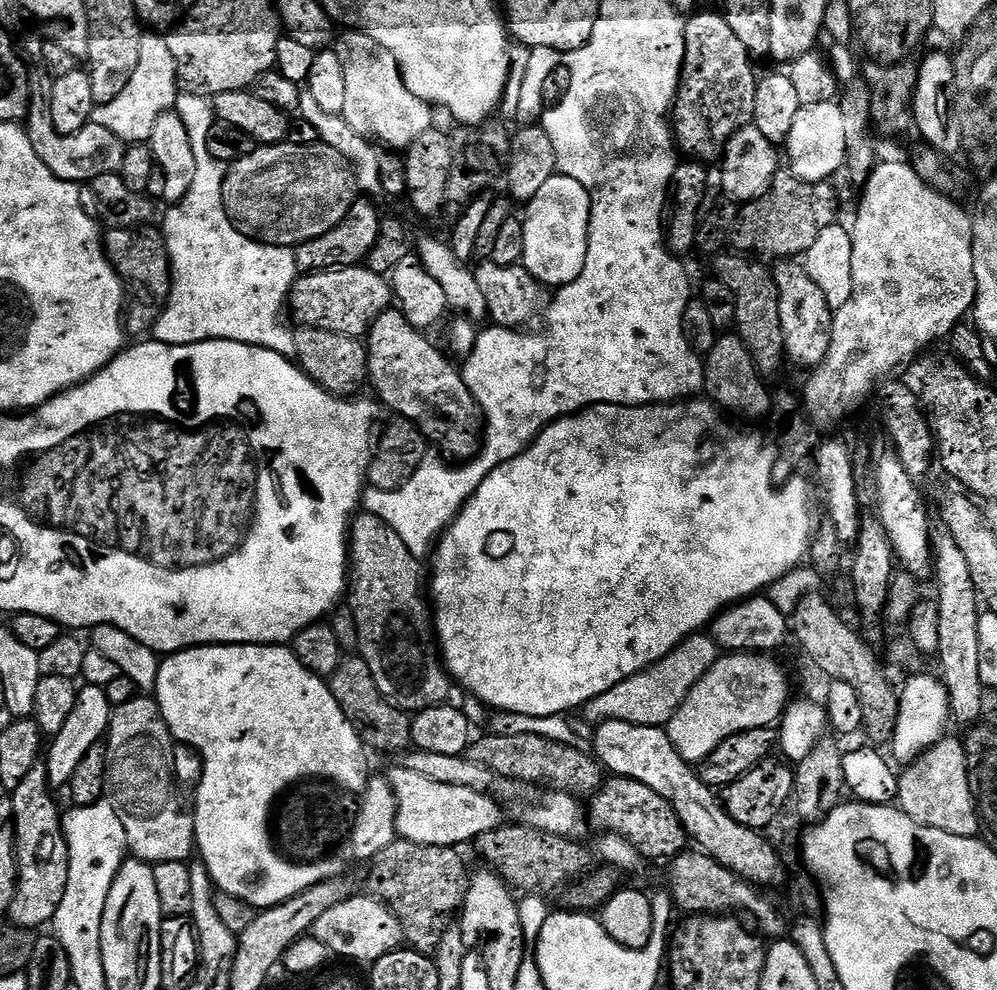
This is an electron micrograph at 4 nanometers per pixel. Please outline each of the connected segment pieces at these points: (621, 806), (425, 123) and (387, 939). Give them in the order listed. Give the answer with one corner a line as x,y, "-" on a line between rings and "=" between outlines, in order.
612,778
603,788
591,797
592,805
587,806
586,816
601,833
612,833
626,839
640,852
645,861
665,860
671,862
689,847
688,831
682,826
678,814
674,814
674,806
666,802
650,786
642,786
642,782
=
344,30
339,33
334,50
338,54
338,58
344,61
344,73
346,74
346,106
343,118
358,135
364,136
365,139
375,142
377,145
385,144
388,147
385,149
388,150
406,150
414,142
418,142
418,138
422,138
422,134
433,131
434,109
432,105
414,98
414,94
410,94
410,90
406,90
398,62
394,58
394,54
390,54
390,50
386,50
386,46
378,46
378,42
374,42
374,38
370,38
365,32
=
371,894
351,896
346,902
326,910
326,914
314,922
311,935
322,941
333,957
345,956
348,960
367,962
374,962
387,952
397,951
404,940
404,931
391,908

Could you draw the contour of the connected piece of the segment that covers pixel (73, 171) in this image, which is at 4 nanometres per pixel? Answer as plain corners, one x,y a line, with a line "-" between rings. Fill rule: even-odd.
36,66
31,69
30,79
32,81
32,101
26,121
26,131
34,150
38,150
38,158
50,166
50,170
59,180
70,180
73,182
91,182
96,176
119,173
126,145
119,140
110,130
89,126
83,128
78,134
60,136
52,131
52,120
48,117
48,97
45,92
46,73
43,67

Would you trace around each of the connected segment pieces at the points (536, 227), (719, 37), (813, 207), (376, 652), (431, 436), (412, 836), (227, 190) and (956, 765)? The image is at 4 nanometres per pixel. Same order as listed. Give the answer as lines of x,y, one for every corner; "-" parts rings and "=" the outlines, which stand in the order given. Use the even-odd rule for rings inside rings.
555,175
534,194
534,198
529,200
526,205
528,213
522,216
524,222
524,233
526,234
526,250
522,266
536,283
541,286
549,284
552,290
564,288
570,282
574,282
582,274
586,266
586,250
588,249
588,231
590,230
590,214
592,213
592,203
590,194
582,182
578,182
569,176
=
697,11
691,17
693,20
689,19
685,25
686,54
680,75
680,89
676,91
676,102
670,116
674,121
677,149
683,155
685,152
688,155
685,157
692,162
716,162
723,157
724,148
732,141
732,136
752,124
758,75
756,76
755,70
752,69
753,61
746,46
742,46
742,42
738,42
738,34
730,30
728,17
719,11
699,12
=
777,171
768,193
757,200
747,201
739,209
732,228
730,244
737,253
747,254
761,261
779,262
803,257
818,242
818,234
826,226
837,223
836,192
831,183
807,184
791,171
-
761,256
761,257
760,257
=
363,512
351,521
348,537
350,600
352,596
350,611
357,624
358,652
370,666
370,674
385,700
395,704
401,712
415,714
424,708
445,703
449,699
448,691
454,688
454,684
438,651
425,589
424,592
420,589
421,561
414,554
410,554
410,550
406,550
406,542
398,538
398,533
388,525
383,515
375,516
372,512
=
399,310
383,312
372,323
366,337
367,379
376,387
379,403
396,412
392,414
399,419
409,420
431,447
433,444
441,448
449,461
467,462
480,451
482,413
464,382
461,369
432,348
424,336
427,335
421,329
408,325
=
397,766
392,773
387,773
386,779
392,783
396,795
396,831
399,839
422,846
456,848
467,840
468,843
475,841
477,836
501,827
501,805
489,793
434,782
403,766
=
285,142
283,144
257,146
254,150
254,154
250,154
246,158
242,158
238,162
234,162
230,165
225,174
225,184
222,186
224,209
228,211
228,216
233,224
243,229
245,233
250,234
252,239
259,240
262,244
272,244
276,248
295,249
297,246
310,242
314,238
322,238
322,234
334,230
334,226
338,226
343,222
346,218
346,214
350,214
350,210
358,198
356,176
353,172
352,165
345,160
344,156
340,154
338,150
332,149
331,146
321,142
314,142
314,144
292,143
293,142
=
952,734
945,735
944,739
926,749
913,764
907,765
899,773
900,790
898,793
898,807
914,822
922,826
930,826
934,830
946,830
946,834
959,836
976,836
981,831
980,815
976,813
976,803
970,790
968,777
968,755
964,753
963,743
955,740

